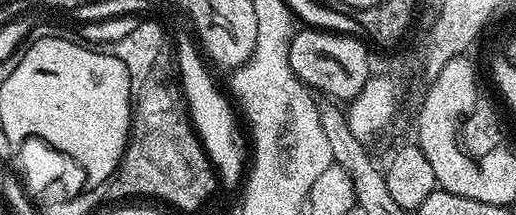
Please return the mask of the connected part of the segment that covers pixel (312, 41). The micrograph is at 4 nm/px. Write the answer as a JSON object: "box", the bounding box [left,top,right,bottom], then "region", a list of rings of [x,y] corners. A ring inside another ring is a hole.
{"box":[290,27,372,102],"region":[[[303,27],[301,30],[295,31],[290,43],[292,70],[298,79],[311,89],[323,88],[330,95],[327,97],[349,102],[356,94],[360,94],[360,90],[364,90],[364,86],[370,81],[372,75],[370,52],[357,40],[358,38],[354,34],[343,35]],[[334,96],[339,96],[339,98]]]}

